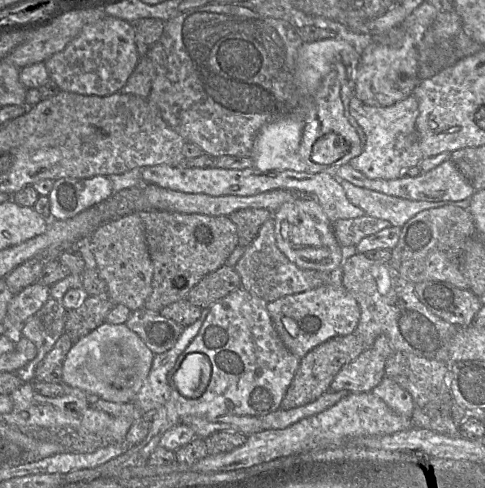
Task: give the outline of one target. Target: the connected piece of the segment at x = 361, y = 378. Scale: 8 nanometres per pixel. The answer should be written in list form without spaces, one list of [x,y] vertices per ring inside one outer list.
[[[366,348],[356,359],[345,365],[331,383],[331,391],[348,391],[350,393],[372,392],[385,377],[386,359],[374,348]]]

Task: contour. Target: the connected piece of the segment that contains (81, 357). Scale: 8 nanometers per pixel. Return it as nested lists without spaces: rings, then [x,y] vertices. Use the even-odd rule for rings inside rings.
[[[104,322],[75,342],[68,351],[62,367],[62,383],[84,390],[106,401],[132,402],[143,386],[155,354],[126,323]]]

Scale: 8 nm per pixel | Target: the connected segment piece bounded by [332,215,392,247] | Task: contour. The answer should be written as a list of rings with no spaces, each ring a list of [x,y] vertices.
[[[364,215],[354,219],[340,219],[332,222],[333,231],[339,244],[357,246],[365,237],[392,226],[390,222]]]

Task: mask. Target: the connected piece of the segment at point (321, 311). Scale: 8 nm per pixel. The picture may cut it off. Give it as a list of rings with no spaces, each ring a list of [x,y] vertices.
[[[329,283],[268,302],[267,310],[284,345],[298,358],[329,339],[354,333],[361,316],[356,299],[343,286]]]

